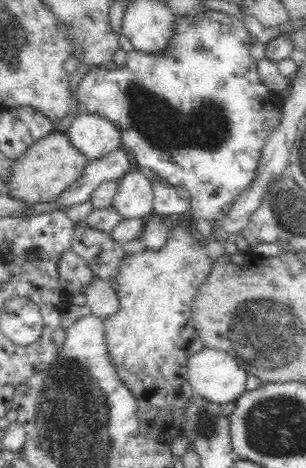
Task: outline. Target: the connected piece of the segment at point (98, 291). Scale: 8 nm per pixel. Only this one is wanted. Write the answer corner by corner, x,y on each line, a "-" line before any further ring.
97,277
84,291
84,294
92,314
102,320
113,317
120,310
119,298
116,296
114,288
110,283
100,281

